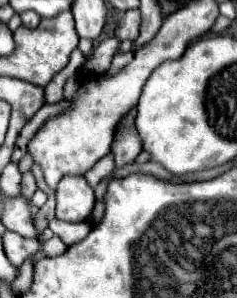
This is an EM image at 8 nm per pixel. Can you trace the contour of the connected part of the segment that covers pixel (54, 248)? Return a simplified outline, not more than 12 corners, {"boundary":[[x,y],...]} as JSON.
{"boundary":[[54,235],[42,245],[46,257],[56,257],[67,247]]}

